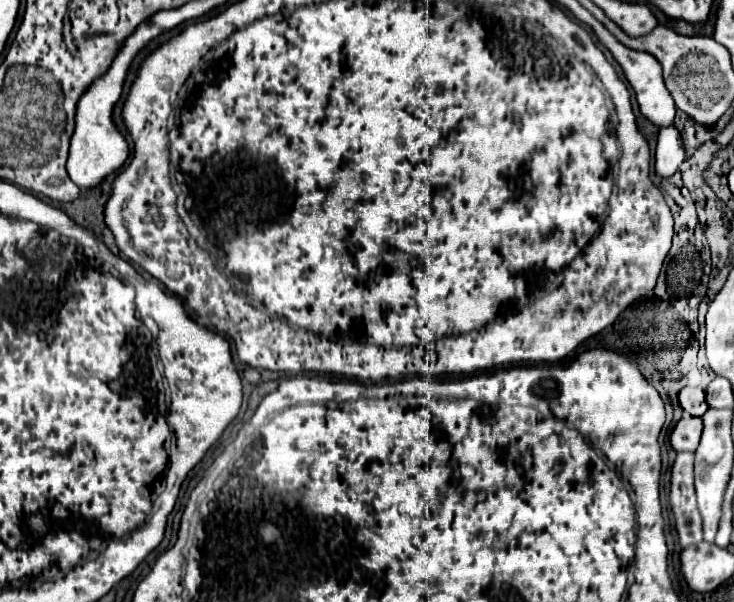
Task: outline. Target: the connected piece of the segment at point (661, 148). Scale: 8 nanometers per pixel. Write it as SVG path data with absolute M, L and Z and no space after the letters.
M672 125L662 127L658 135L658 147L656 147L656 163L654 163L656 175L662 179L672 177L684 159L686 159L686 153L684 153L684 145L678 129Z

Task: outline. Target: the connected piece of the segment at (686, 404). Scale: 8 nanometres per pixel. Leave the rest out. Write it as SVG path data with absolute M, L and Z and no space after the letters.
M684 387L680 391L680 405L686 413L700 417L702 411L708 411L704 389L702 387Z

